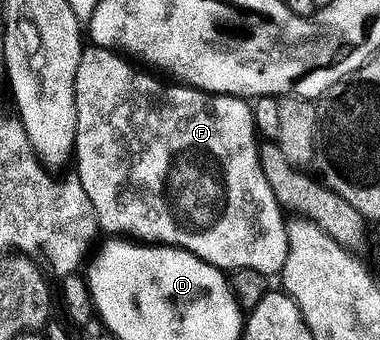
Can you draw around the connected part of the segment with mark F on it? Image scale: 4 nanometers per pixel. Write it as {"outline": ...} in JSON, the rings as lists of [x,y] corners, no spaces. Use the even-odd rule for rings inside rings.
{"outline":[[[95,45],[85,46],[82,61],[78,65],[78,81],[76,82],[76,104],[78,105],[78,129],[76,130],[76,154],[74,156],[75,178],[82,181],[82,189],[86,189],[86,197],[94,204],[94,213],[98,213],[100,230],[108,237],[127,237],[145,245],[177,247],[189,251],[194,257],[219,267],[225,273],[254,269],[269,277],[279,276],[286,265],[286,257],[290,253],[288,240],[288,224],[286,212],[281,207],[278,197],[274,197],[274,189],[270,189],[270,181],[266,181],[266,173],[262,173],[260,160],[261,144],[256,143],[256,119],[252,116],[253,104],[247,99],[239,99],[233,95],[211,95],[208,91],[198,91],[195,87],[172,85],[167,87],[147,75],[147,70],[133,65],[123,54],[107,47]]]}

